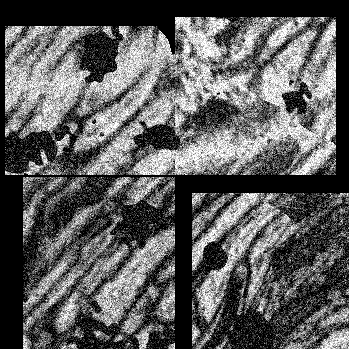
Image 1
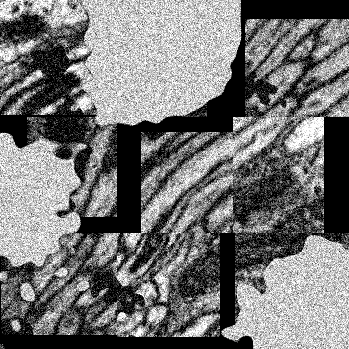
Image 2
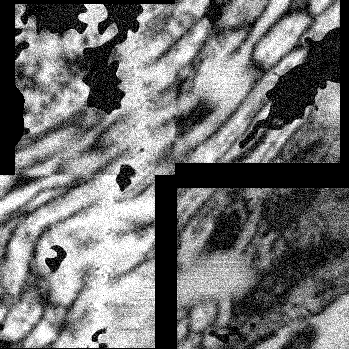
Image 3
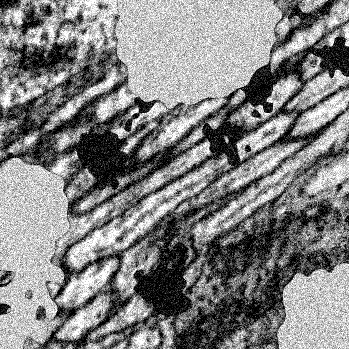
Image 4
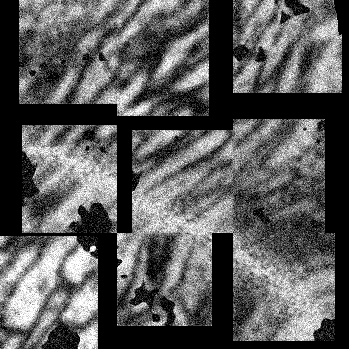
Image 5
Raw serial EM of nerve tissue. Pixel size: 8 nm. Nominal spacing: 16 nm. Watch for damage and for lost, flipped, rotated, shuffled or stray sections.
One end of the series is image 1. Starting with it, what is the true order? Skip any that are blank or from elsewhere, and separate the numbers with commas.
1, 2, 3, 4, 5

